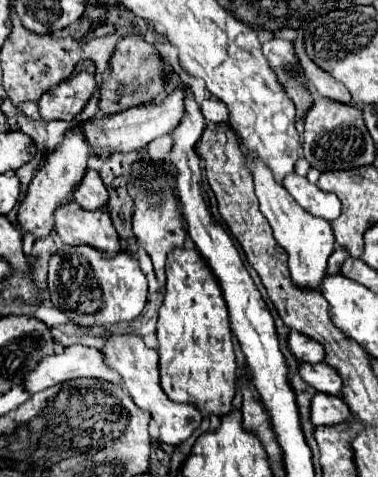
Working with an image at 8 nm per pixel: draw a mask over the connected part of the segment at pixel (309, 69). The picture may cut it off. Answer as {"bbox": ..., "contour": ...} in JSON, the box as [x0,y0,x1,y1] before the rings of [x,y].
{"bbox":[294,37,354,105],"contour":[[[302,37],[298,41],[294,41],[294,47],[296,47],[296,53],[298,53],[298,59],[302,63],[302,69],[306,73],[306,79],[316,87],[316,93],[330,99],[330,101],[338,101],[338,103],[344,103],[344,105],[354,105],[352,103],[352,97],[350,97],[350,91],[346,91],[346,87],[342,87],[342,83],[338,83],[334,77],[330,77],[326,71],[318,69],[306,55],[304,51],[304,45],[302,45]]]}

